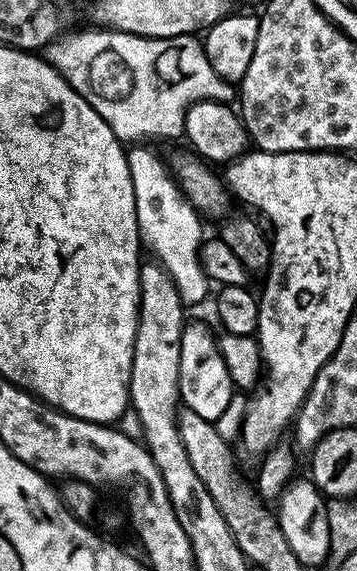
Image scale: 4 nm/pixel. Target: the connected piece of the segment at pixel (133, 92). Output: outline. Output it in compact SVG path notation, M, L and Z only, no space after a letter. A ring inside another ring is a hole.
M89 29L90 31L78 31L75 35L71 33L63 34L54 40L45 48L44 58L47 63L51 63L56 70L64 77L64 81L68 81L68 85L72 85L72 89L76 89L76 93L80 93L80 97L84 97L84 101L88 101L88 105L92 105L92 109L96 109L96 113L100 113L100 117L104 117L104 121L112 129L112 133L116 133L116 137L121 139L123 144L134 145L139 141L150 141L146 139L179 139L183 138L186 129L186 111L194 103L199 103L205 99L217 99L219 101L230 101L235 98L235 88L227 81L221 79L216 73L216 69L212 69L212 65L208 65L208 57L206 49L201 38L192 35L181 35L180 37L172 37L171 39L149 39L148 37L140 37L132 33L124 33L123 31L111 31L109 29ZM150 51L158 51L150 59Z

